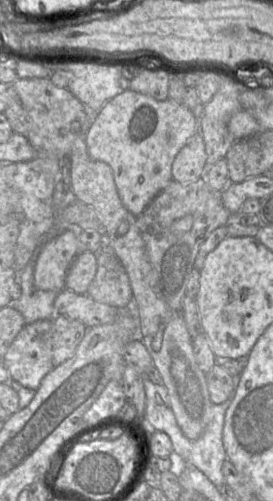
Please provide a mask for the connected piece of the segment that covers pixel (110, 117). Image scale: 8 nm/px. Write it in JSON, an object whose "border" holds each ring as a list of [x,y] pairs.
{"border":[[[124,90],[107,101],[92,116],[92,124],[86,136],[89,156],[107,163],[113,172],[115,185],[123,205],[135,216],[139,216],[149,203],[172,179],[172,164],[178,152],[199,132],[199,120],[192,110],[182,103],[170,99],[157,101],[147,95]]]}

